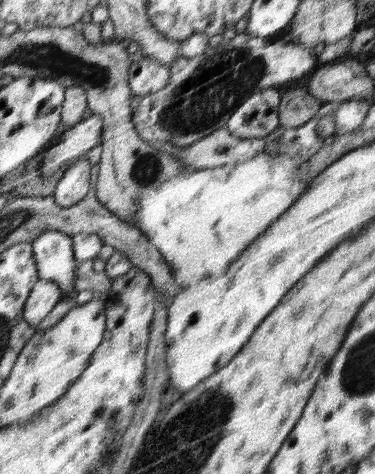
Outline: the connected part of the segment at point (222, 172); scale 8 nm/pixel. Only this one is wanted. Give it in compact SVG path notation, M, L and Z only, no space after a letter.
M261 153L234 165L192 170L176 178L162 180L162 183L150 185L146 196L138 202L138 207L134 207L138 216L134 226L148 237L167 265L171 266L180 290L196 288L212 275L224 275L237 257L298 201L301 194L308 189L308 184L302 176L304 167L306 161L302 164L302 161L292 154L270 157L269 154Z

